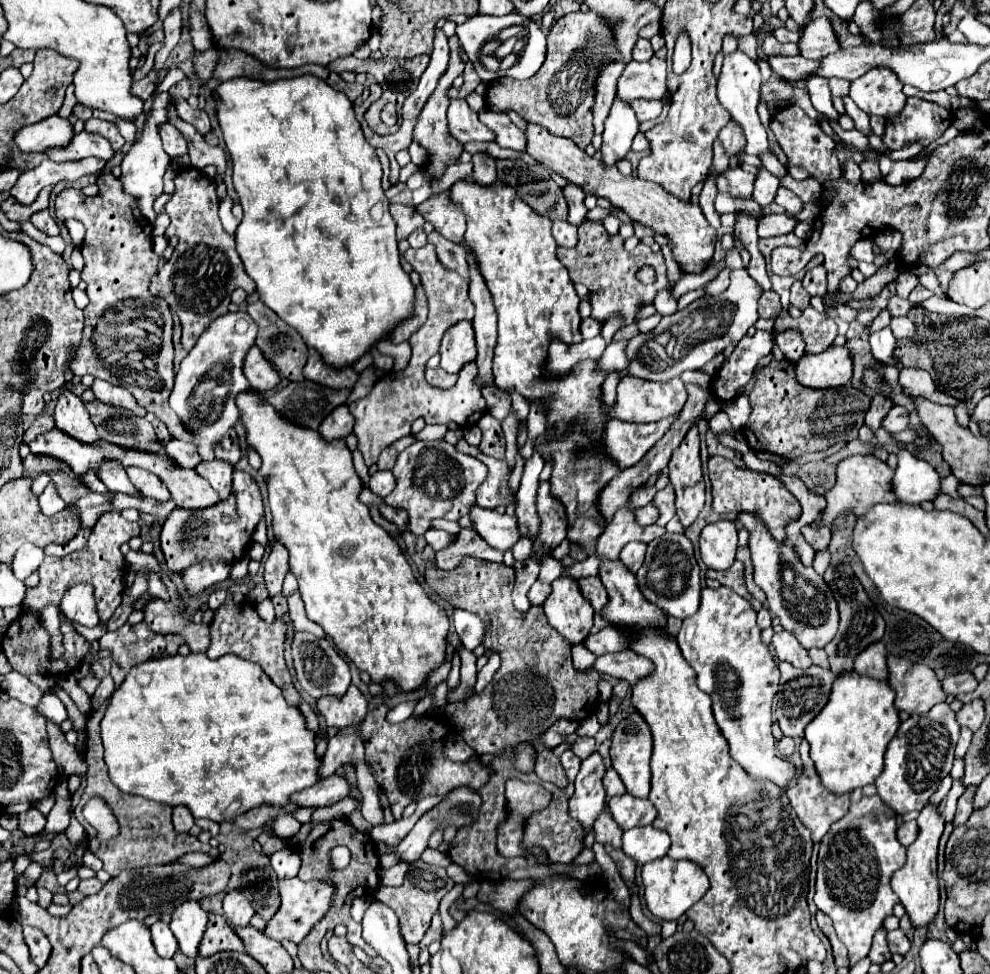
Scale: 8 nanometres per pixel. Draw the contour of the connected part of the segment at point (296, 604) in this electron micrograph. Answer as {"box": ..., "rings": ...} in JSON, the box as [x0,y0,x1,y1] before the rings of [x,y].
{"box":[287,593,325,637],"rings":[[[293,593],[293,595],[287,599],[287,603],[289,603],[289,619],[291,619],[291,623],[293,623],[293,627],[295,627],[297,631],[307,631],[307,633],[311,633],[311,635],[325,637],[325,631],[323,631],[317,623],[313,623],[313,621],[307,619],[305,609],[303,609],[303,601],[301,601],[301,595],[299,595],[299,593]]]}

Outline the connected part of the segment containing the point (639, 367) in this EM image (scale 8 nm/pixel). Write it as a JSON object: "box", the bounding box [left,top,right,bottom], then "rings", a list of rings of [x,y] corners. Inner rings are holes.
{"box":[625,269,763,381],"rings":[[[733,269],[731,285],[719,297],[699,297],[685,309],[673,315],[663,315],[661,323],[653,331],[645,335],[639,333],[629,339],[625,349],[629,359],[629,375],[647,381],[671,381],[681,377],[683,371],[703,369],[727,345],[739,343],[747,329],[757,323],[757,301],[761,295],[763,287],[747,273],[747,269]],[[655,361],[659,363],[661,371],[653,369]]]}

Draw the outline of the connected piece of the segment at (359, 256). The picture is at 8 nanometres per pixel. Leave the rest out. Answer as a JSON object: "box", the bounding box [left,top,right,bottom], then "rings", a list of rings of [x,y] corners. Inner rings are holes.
{"box":[213,75,413,367],"rings":[[[301,75],[293,79],[277,79],[277,81],[259,81],[259,79],[249,79],[249,77],[233,77],[229,81],[223,81],[213,95],[215,101],[215,111],[217,111],[217,121],[223,131],[223,141],[225,147],[231,155],[233,161],[233,185],[237,199],[243,207],[243,221],[237,227],[235,241],[237,241],[237,253],[245,265],[247,275],[255,281],[259,299],[273,309],[285,323],[295,327],[299,333],[303,333],[303,339],[307,345],[315,347],[323,361],[333,365],[333,367],[343,367],[351,365],[357,361],[369,347],[385,337],[399,321],[411,315],[413,311],[413,283],[409,275],[403,271],[401,261],[399,261],[399,249],[397,249],[397,237],[395,237],[395,221],[389,215],[389,199],[383,193],[381,187],[381,163],[377,159],[375,149],[365,141],[363,129],[359,121],[355,119],[353,105],[347,99],[345,93],[339,93],[337,89],[331,89],[325,81],[319,81],[315,75]],[[375,205],[383,207],[381,221],[375,221],[371,215],[371,209]]]}

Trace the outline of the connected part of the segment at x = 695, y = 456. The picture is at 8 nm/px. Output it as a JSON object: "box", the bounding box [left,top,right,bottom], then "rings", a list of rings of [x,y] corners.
{"box":[669,425,705,529],"rings":[[[697,425],[689,429],[683,443],[673,451],[669,461],[669,481],[675,487],[677,515],[687,529],[699,515],[705,503],[705,483],[699,457]]]}

